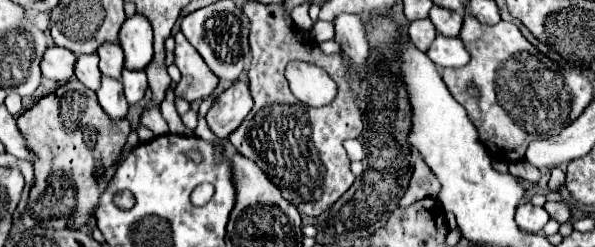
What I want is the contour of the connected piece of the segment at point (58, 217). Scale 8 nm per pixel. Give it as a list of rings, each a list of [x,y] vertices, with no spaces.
[[[78,79],[68,81],[54,93],[40,99],[32,109],[22,113],[16,119],[16,125],[26,141],[26,147],[34,155],[34,185],[30,189],[28,205],[20,217],[26,229],[44,227],[44,229],[82,229],[94,217],[100,195],[106,191],[106,185],[116,173],[122,149],[130,135],[130,123],[126,119],[112,121],[102,107],[98,105],[96,93],[86,89]]]

